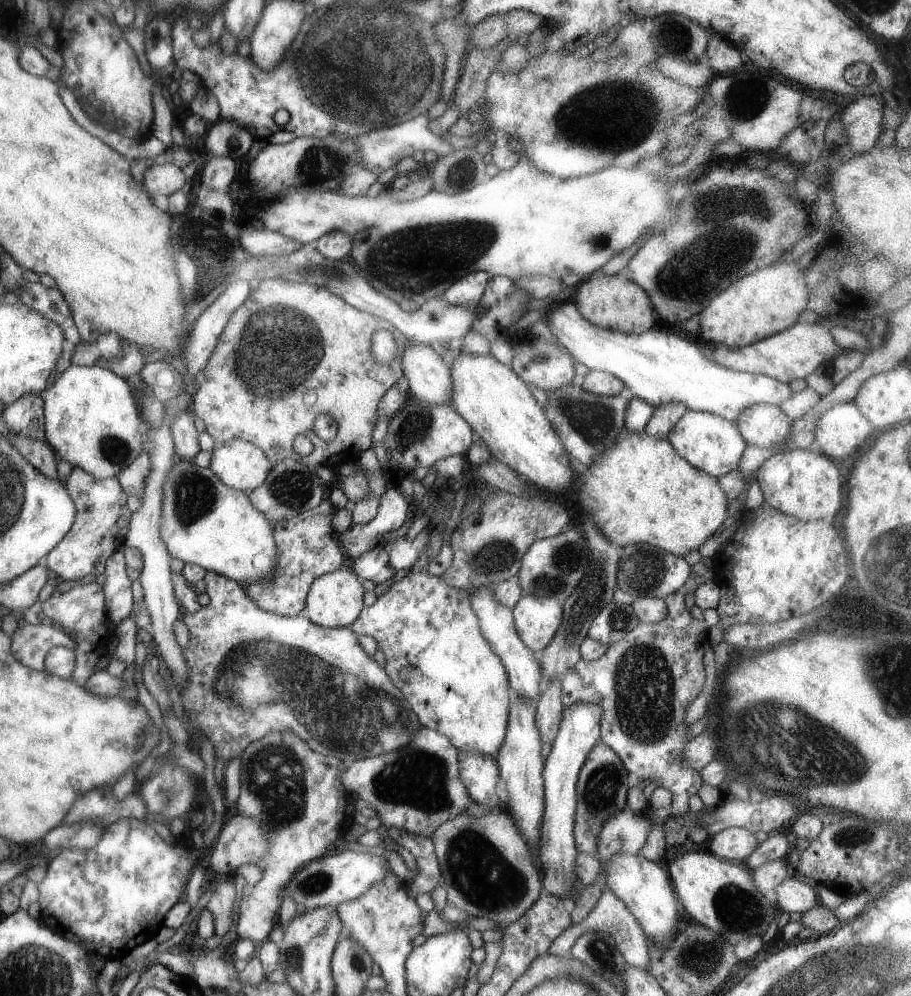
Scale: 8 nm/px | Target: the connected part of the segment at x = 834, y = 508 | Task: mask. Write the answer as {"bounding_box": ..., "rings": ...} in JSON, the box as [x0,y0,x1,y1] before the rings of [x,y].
{"bounding_box":[756,449,844,522],"rings":[[[790,449],[774,452],[756,473],[764,493],[765,503],[783,514],[794,516],[801,522],[831,521],[844,506],[844,479],[840,465],[826,455],[814,454],[809,449]]]}

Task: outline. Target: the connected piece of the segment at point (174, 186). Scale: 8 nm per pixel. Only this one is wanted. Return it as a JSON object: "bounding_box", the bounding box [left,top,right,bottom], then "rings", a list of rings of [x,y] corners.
{"bounding_box":[143,162,186,196],"rings":[[[172,162],[155,163],[144,172],[143,186],[150,196],[168,196],[183,188],[186,176]]]}

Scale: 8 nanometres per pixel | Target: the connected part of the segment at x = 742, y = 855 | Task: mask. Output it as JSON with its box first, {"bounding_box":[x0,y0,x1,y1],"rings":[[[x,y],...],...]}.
{"bounding_box":[710,827,758,862],"rings":[[[729,827],[712,838],[710,851],[720,859],[742,862],[748,859],[758,846],[758,840],[750,830]]]}

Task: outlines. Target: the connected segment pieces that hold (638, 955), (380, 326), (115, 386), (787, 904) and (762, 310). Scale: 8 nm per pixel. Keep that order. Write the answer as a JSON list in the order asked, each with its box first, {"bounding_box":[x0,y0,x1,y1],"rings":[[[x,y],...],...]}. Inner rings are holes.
[{"bounding_box":[546,888,651,970],"rings":[[[605,888],[603,890],[600,899],[596,902],[596,906],[592,908],[591,912],[588,912],[584,920],[580,920],[578,923],[572,923],[571,926],[568,926],[568,928],[552,942],[546,954],[560,957],[567,956],[572,946],[574,946],[575,940],[586,932],[592,931],[609,933],[610,936],[616,940],[617,948],[622,952],[624,962],[627,965],[640,970],[646,970],[646,968],[648,968],[648,964],[650,964],[651,960],[649,938],[646,937],[644,930],[642,930],[642,926],[638,923],[638,920],[634,917],[631,910],[628,909],[628,906],[626,906],[610,888]]]},{"bounding_box":[192,277,404,468],"rings":[[[279,277],[274,279],[266,279],[260,282],[260,285],[250,290],[250,294],[246,296],[246,300],[230,312],[228,316],[228,322],[224,326],[224,331],[222,335],[218,338],[218,345],[214,348],[214,352],[208,360],[208,364],[204,370],[201,371],[197,376],[197,386],[196,393],[192,396],[194,398],[194,414],[196,417],[203,420],[204,425],[206,425],[206,431],[210,436],[212,436],[219,445],[224,442],[233,439],[241,439],[245,442],[250,442],[255,445],[258,449],[262,450],[268,459],[276,460],[280,463],[282,460],[292,459],[293,461],[300,462],[306,466],[310,465],[314,468],[316,465],[326,465],[328,460],[332,460],[332,456],[338,456],[338,462],[342,464],[349,462],[358,463],[359,455],[365,452],[367,449],[373,447],[372,443],[372,433],[376,423],[378,422],[378,408],[380,406],[380,400],[384,397],[384,394],[388,390],[395,386],[400,378],[404,374],[404,370],[401,370],[397,364],[394,366],[379,365],[378,362],[374,361],[374,354],[371,354],[372,338],[374,338],[374,333],[380,330],[388,330],[394,332],[395,327],[383,322],[374,314],[368,314],[362,310],[346,304],[340,296],[336,296],[326,290],[323,287],[317,287],[316,285],[298,282],[288,281],[280,279]],[[318,414],[330,414],[333,418],[336,418],[338,422],[338,430],[336,436],[332,440],[320,440],[314,434],[314,420]],[[303,434],[305,437],[310,439],[314,445],[314,450],[310,456],[300,456],[293,449],[293,442],[297,435]]]},{"bounding_box":[43,365,143,479],"rings":[[[71,365],[58,374],[53,386],[43,391],[45,441],[54,450],[58,461],[66,460],[73,467],[82,468],[96,479],[117,476],[128,468],[143,452],[143,436],[138,432],[138,420],[142,418],[135,394],[127,379],[99,366]]]},{"bounding_box":[773,873,819,913],"rings":[[[793,873],[774,888],[773,901],[778,909],[788,913],[806,913],[817,906],[819,899],[814,888],[806,882],[797,880]]]},{"bounding_box":[699,257,809,348],"rings":[[[786,257],[775,264],[740,278],[727,290],[720,292],[702,312],[699,312],[703,343],[722,344],[728,348],[742,348],[742,346],[754,344],[797,324],[800,313],[807,308],[809,294],[807,285],[802,282],[804,272],[794,267],[794,263]]]}]

